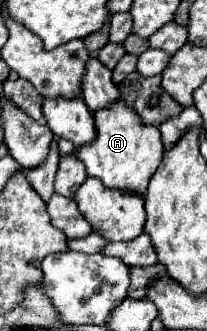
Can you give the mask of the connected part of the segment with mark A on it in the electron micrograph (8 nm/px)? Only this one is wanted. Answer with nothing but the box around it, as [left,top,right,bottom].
[75,99,163,195]

